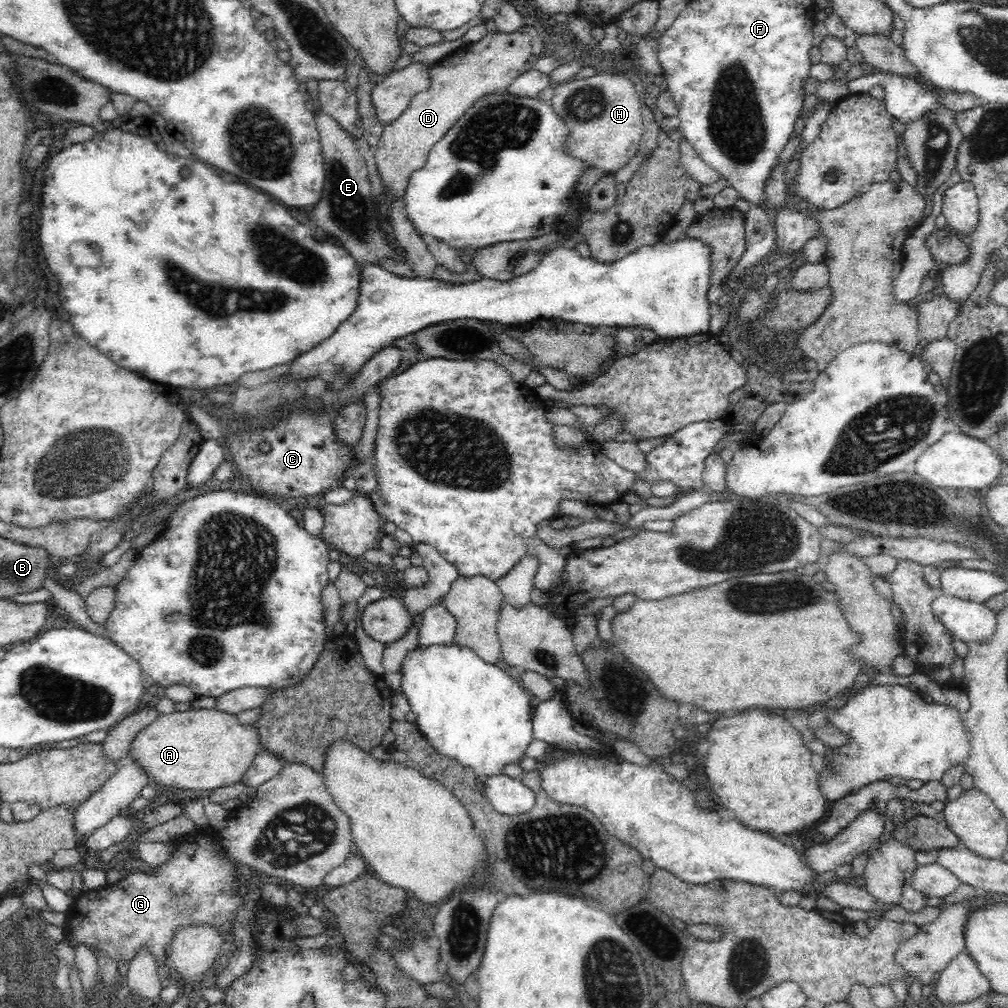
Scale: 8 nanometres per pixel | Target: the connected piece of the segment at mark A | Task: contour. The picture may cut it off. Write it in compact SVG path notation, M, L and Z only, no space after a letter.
M197 708L160 714L152 724L148 724L144 730L136 734L131 744L130 756L142 767L144 775L154 778L158 785L207 794L215 788L228 786L242 779L259 750L259 734L254 726L244 726L233 714L216 708Z

